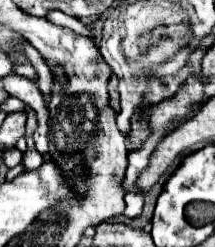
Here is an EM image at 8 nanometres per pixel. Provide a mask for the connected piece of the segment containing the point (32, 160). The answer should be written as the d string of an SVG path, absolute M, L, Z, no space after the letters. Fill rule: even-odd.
M28 144L28 150L24 152L24 160L22 160L22 164L26 166L26 170L38 168L42 164L42 160L44 160L44 156L36 150L36 146L34 144Z

